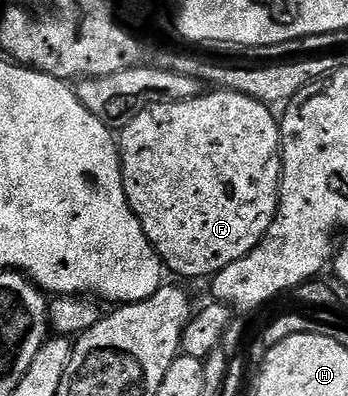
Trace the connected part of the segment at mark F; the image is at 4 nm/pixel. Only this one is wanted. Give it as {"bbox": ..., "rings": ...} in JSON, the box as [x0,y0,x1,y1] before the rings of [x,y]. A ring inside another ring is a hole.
{"bbox":[119,89,281,278],"rings":[[[214,89],[203,92],[197,98],[183,100],[179,104],[155,104],[149,106],[135,120],[124,126],[119,134],[119,153],[121,155],[121,171],[123,172],[123,188],[129,201],[129,207],[135,212],[139,224],[143,224],[143,232],[147,240],[161,257],[162,263],[169,266],[177,274],[185,278],[205,278],[218,274],[227,264],[235,264],[251,248],[261,243],[261,238],[277,215],[277,195],[281,193],[281,127],[278,115],[272,114],[266,103],[255,100],[251,96],[241,94],[238,90]]]}

